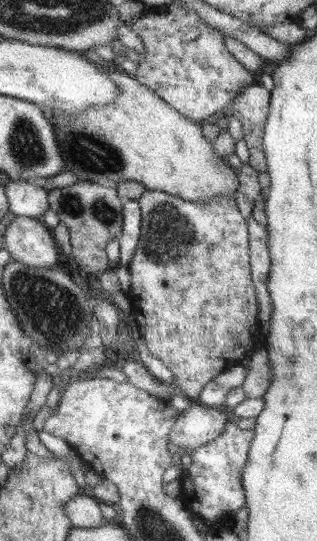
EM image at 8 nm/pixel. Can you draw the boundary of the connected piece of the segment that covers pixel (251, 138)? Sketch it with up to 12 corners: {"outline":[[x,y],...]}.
{"outline":[[247,86],[230,103],[247,164],[268,172],[262,148],[270,91]]}

